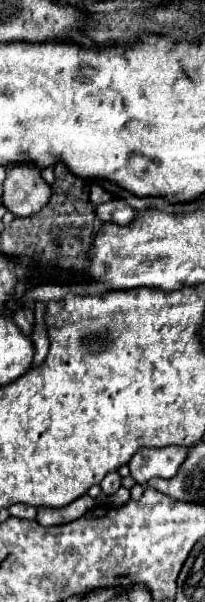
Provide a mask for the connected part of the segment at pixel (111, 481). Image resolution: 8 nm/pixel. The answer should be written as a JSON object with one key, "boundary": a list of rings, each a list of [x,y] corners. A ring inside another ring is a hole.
{"boundary":[[[110,472],[110,474],[106,474],[106,478],[104,478],[102,484],[100,484],[100,486],[102,486],[102,492],[108,494],[108,496],[112,496],[112,494],[122,486],[120,480],[122,480],[122,478],[120,478],[118,472]]]}

